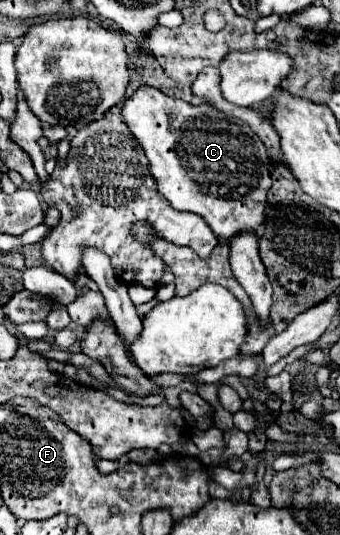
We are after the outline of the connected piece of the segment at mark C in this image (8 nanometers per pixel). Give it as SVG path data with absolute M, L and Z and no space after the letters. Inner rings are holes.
M140 87L122 109L122 117L128 123L132 135L142 143L150 163L150 173L158 183L158 191L178 211L190 211L200 215L218 239L232 239L240 233L252 231L264 223L266 193L272 185L270 157L262 139L240 119L228 117L214 105L190 105L182 99L164 95L154 87Z

